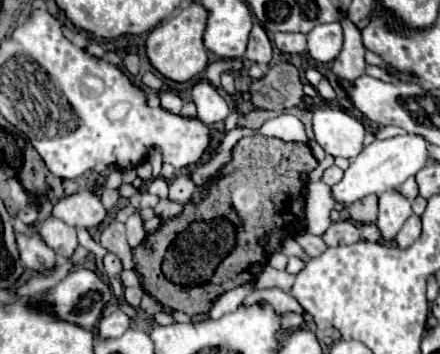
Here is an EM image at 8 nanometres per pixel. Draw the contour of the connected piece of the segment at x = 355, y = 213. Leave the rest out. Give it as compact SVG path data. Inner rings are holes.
M370 194L370 196L354 202L348 212L350 212L350 218L354 222L376 224L376 218L378 218L378 198L376 198L376 194Z

